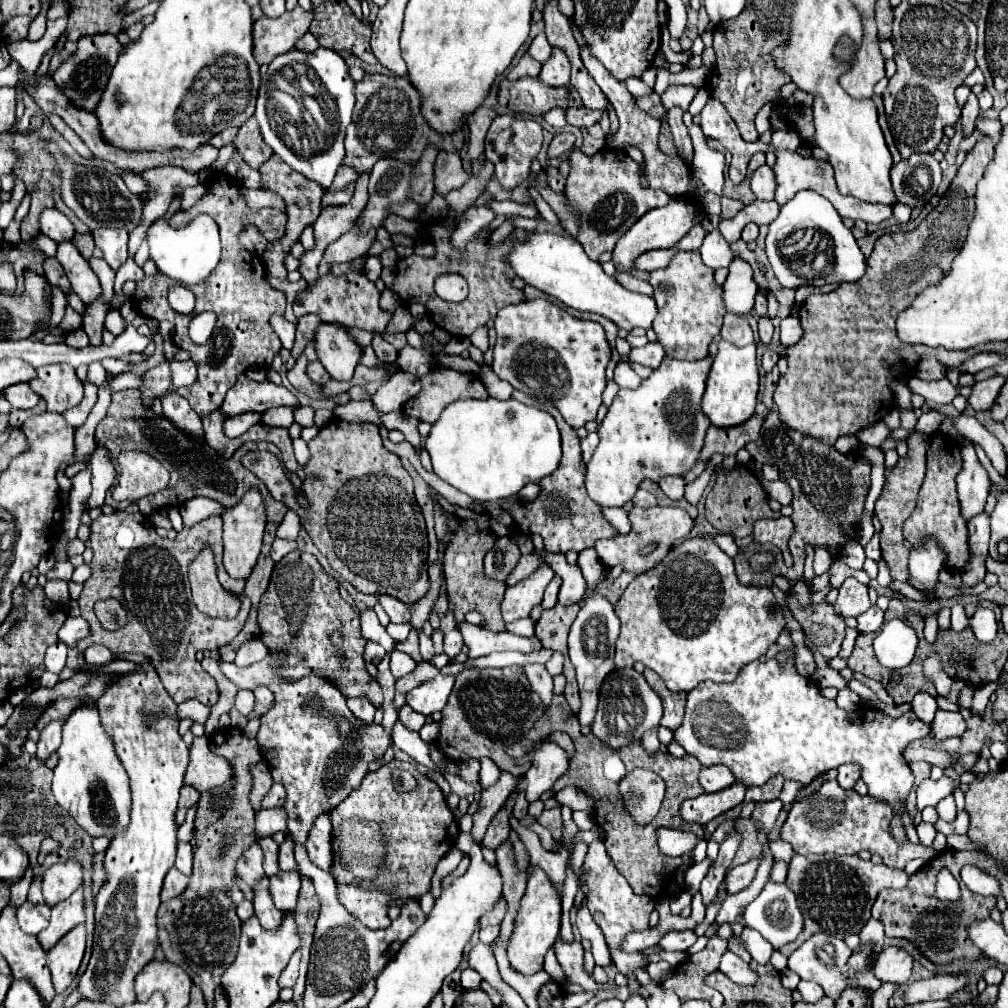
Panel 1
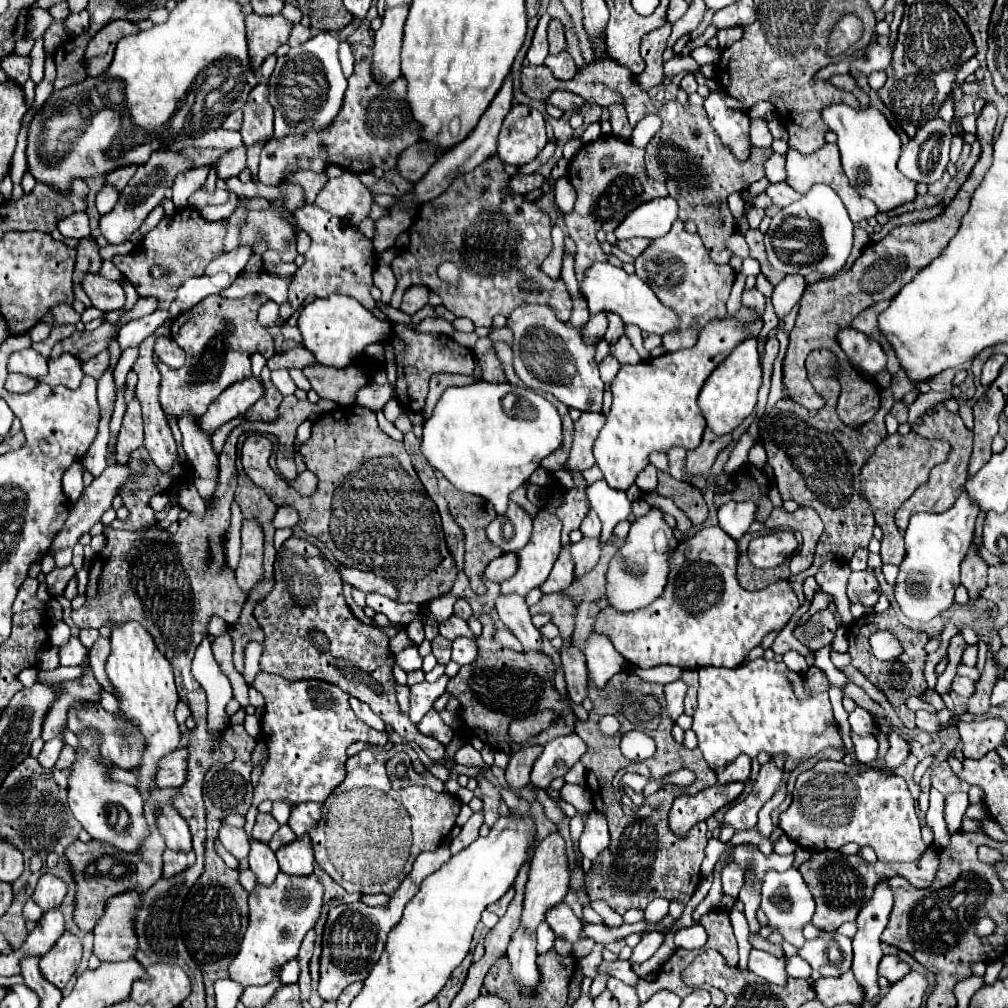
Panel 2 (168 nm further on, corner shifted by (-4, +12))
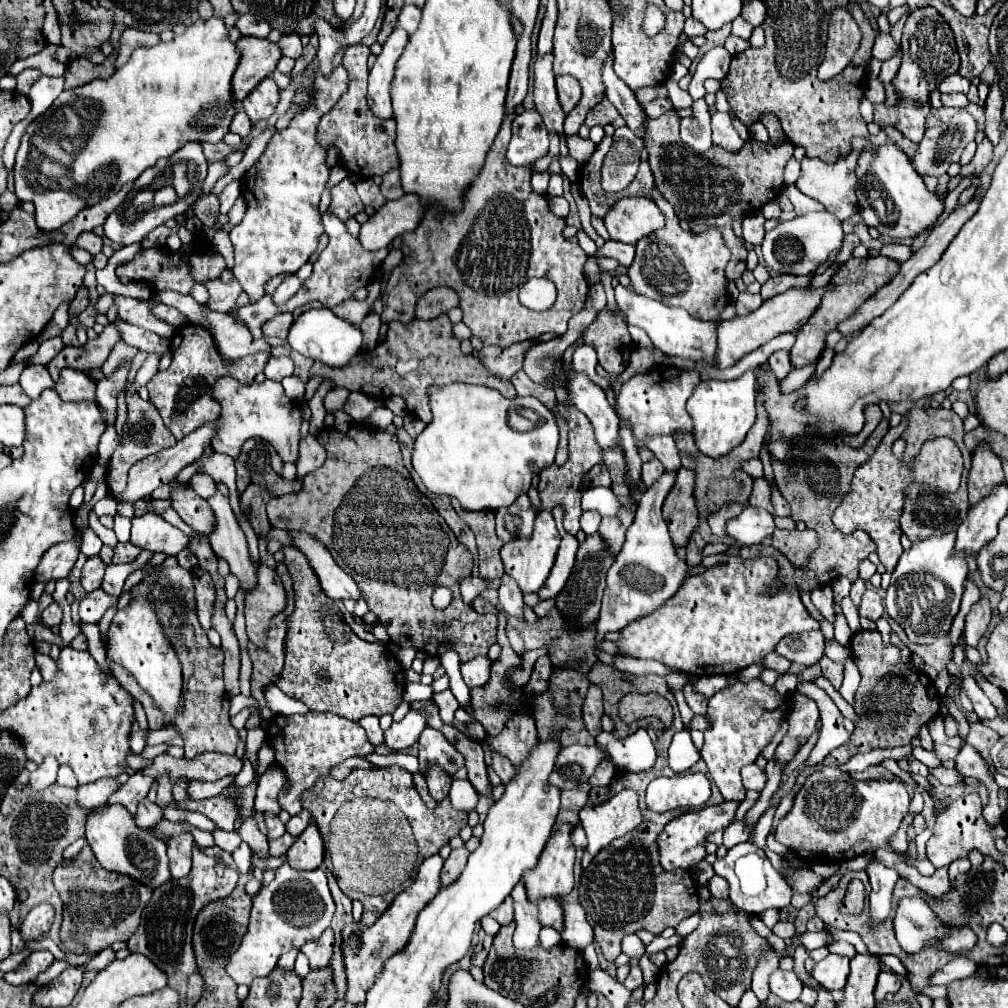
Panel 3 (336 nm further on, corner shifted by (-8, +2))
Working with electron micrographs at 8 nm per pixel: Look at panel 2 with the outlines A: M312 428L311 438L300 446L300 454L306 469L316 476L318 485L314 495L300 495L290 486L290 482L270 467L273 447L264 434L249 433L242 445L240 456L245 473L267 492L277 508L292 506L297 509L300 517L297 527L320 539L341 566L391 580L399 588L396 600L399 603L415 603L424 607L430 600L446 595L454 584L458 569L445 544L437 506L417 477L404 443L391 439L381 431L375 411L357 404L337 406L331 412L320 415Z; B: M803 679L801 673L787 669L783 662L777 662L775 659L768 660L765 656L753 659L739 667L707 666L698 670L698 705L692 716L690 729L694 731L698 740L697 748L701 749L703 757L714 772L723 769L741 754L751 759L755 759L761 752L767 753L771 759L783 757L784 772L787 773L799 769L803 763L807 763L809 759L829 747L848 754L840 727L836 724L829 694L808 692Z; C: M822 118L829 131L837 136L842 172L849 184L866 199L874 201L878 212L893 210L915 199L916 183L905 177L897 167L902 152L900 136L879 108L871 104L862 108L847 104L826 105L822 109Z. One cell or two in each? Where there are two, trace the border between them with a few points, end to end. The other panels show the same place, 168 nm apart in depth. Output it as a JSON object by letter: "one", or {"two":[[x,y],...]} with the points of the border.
{"A":"one","B":"one","C":"one"}

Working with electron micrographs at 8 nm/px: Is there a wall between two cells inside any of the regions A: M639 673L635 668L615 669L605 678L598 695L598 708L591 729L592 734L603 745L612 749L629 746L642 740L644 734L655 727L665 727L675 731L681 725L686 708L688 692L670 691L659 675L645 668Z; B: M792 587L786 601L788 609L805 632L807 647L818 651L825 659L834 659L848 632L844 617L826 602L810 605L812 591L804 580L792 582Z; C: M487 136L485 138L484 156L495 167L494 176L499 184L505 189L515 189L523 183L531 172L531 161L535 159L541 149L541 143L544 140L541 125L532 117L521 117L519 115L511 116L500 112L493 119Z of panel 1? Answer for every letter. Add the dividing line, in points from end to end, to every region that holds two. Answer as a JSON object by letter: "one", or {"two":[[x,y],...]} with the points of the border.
{"A":{"two":[[642,673],[646,683],[660,699],[663,710],[659,721],[660,725]]},"B":"one","C":"one"}

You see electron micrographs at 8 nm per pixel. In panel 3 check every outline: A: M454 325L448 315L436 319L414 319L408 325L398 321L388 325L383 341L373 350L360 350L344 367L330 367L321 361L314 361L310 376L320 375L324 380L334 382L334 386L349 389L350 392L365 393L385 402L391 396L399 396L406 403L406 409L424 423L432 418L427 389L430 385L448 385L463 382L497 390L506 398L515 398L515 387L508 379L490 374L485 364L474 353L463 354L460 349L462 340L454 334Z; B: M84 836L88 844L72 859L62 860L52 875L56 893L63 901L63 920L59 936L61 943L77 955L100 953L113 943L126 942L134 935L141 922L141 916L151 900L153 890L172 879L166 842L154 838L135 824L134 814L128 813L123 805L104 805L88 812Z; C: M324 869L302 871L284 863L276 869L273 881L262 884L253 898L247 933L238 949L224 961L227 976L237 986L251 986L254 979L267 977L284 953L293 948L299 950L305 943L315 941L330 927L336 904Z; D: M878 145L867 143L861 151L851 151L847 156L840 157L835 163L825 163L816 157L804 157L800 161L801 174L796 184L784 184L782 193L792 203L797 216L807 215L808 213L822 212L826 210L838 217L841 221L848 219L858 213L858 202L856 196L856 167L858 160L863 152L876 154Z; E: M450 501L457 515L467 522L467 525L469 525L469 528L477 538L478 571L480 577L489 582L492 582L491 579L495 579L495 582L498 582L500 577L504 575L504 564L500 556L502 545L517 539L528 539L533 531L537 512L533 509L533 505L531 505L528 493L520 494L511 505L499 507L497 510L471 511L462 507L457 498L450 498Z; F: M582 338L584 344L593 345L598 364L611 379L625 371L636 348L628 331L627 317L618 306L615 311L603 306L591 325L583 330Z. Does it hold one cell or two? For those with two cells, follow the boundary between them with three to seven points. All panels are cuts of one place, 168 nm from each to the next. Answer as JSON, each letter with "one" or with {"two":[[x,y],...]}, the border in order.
{"A":"one","B":{"two":[[88,844],[96,860],[104,868],[116,873],[127,874],[152,890]]},"C":"one","D":{"two":[[796,184],[804,194],[815,198],[824,209]]},"E":{"two":[[494,510],[495,533],[503,543]]},"F":"one"}

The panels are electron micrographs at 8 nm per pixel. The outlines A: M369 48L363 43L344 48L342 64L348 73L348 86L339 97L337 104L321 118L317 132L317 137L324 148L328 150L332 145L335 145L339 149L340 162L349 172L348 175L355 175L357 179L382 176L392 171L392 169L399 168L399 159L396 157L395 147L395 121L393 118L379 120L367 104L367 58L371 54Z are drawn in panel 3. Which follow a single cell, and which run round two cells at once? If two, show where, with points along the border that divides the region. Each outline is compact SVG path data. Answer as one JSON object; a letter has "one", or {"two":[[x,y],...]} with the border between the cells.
{"A":"one"}

